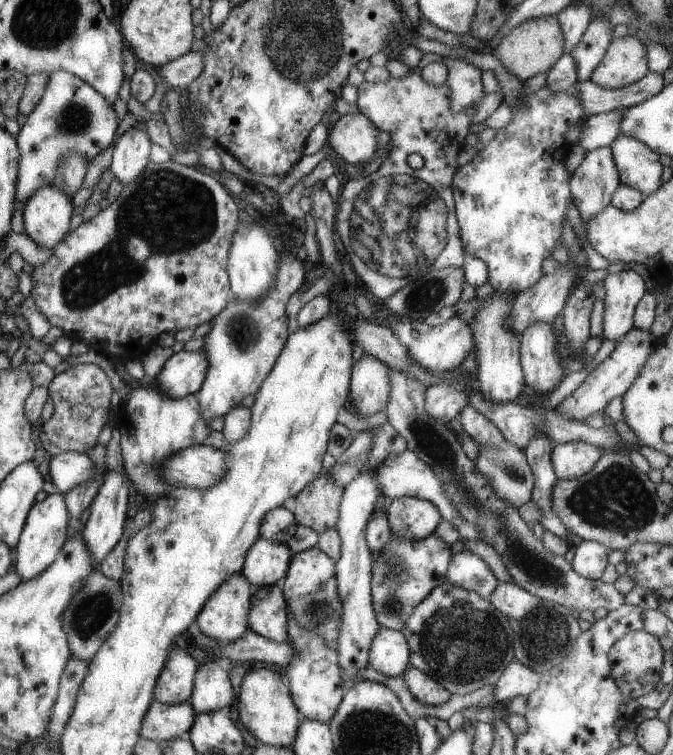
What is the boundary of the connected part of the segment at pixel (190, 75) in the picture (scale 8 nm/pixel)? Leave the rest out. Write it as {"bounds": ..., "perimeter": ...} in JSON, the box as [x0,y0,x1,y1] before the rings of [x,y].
{"bounds":[159,51,205,89],"perimeter":[[[190,51],[188,54],[177,58],[176,60],[167,62],[164,66],[161,66],[159,74],[162,77],[162,81],[168,82],[169,88],[176,88],[177,86],[181,89],[187,87],[198,75],[204,70],[205,67],[205,56],[202,51]]]}

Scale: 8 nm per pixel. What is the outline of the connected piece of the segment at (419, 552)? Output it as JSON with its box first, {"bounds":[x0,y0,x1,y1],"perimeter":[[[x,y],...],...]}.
{"bounds":[371,533,453,632],"perimeter":[[[434,533],[412,540],[389,537],[380,554],[372,561],[371,593],[379,625],[400,632],[422,599],[442,583],[448,582],[447,570],[453,554],[451,545]]]}

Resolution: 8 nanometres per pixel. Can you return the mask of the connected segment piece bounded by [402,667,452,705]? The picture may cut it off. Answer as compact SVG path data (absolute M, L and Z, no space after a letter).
M409 667L402 675L406 681L407 689L415 699L425 705L442 705L452 696L447 688L438 684L420 669Z

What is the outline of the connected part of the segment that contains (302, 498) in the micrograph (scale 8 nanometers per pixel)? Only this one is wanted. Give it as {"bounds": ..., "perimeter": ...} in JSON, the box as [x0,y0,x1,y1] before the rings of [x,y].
{"bounds":[294,472,343,534],"perimeter":[[[329,472],[307,484],[295,497],[294,514],[298,525],[312,527],[322,534],[335,528],[343,490],[329,478]]]}

